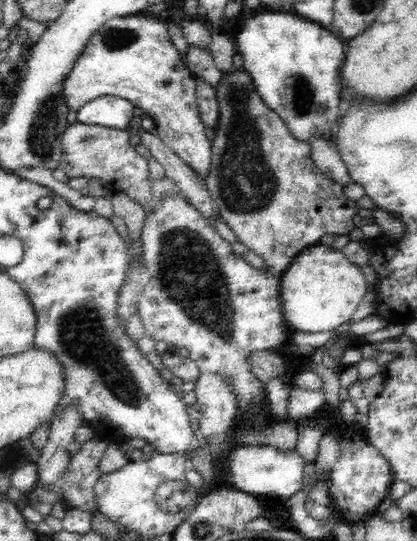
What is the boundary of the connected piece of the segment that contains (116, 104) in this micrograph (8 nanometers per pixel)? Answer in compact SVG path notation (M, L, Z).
M101 96L76 111L81 124L98 124L117 130L128 130L137 108L122 97Z

